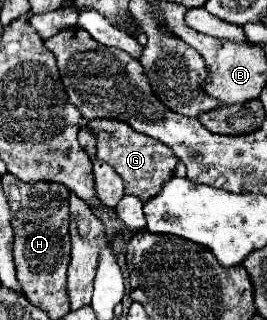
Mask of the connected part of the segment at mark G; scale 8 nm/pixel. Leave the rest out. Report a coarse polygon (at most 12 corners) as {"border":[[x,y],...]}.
{"border":[[114,119],[86,127],[98,157],[144,201],[172,179],[168,145]]}

